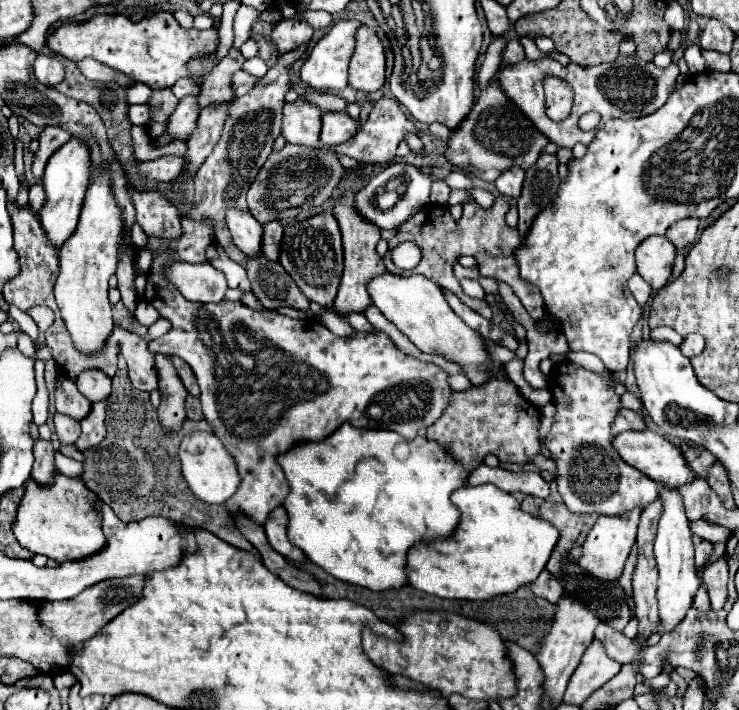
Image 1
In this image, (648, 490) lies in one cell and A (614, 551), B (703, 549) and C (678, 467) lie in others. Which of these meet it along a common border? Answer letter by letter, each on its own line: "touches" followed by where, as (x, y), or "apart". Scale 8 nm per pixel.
A: touches (621, 513)
B: apart
C: touches (630, 464)

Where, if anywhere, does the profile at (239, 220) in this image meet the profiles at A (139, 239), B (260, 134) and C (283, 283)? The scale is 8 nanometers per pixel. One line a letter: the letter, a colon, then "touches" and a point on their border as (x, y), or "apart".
A: apart
B: touches (229, 210)
C: touches (254, 258)

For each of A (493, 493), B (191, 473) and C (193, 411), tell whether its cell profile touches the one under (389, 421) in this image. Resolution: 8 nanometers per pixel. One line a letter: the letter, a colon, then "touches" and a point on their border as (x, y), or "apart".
A: apart
B: touches (234, 461)
C: touches (201, 409)

